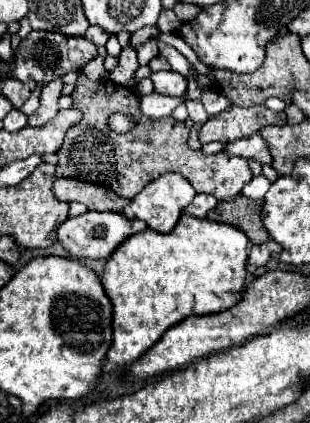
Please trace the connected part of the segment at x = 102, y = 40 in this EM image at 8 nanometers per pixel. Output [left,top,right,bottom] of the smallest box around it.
[85,25,109,47]

